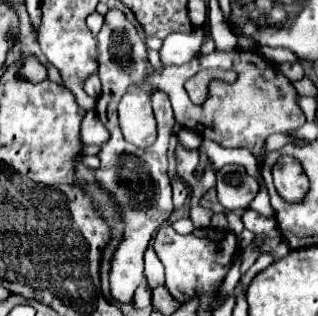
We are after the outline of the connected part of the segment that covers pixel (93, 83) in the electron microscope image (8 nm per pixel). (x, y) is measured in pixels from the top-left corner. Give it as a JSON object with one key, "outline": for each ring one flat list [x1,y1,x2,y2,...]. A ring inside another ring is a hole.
{"outline":[[93,72,91,76,87,76,87,78,83,80,83,90,85,90,89,96,93,96,93,98,99,96,99,92,101,92,101,82,99,82,99,74,97,74,97,72]]}

